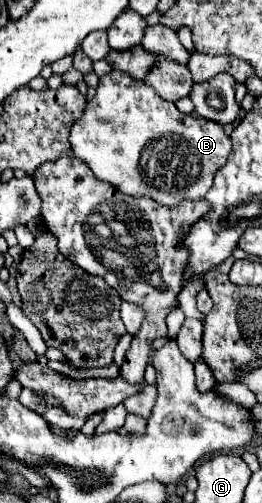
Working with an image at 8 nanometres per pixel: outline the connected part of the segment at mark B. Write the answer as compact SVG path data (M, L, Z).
M119 70L101 76L97 94L87 102L83 116L73 124L69 140L75 156L83 160L99 180L127 196L147 196L163 206L177 206L181 200L203 198L213 184L215 172L227 162L231 152L231 140L219 122L199 118L195 112L179 112L173 102L163 100L143 80L135 80Z

